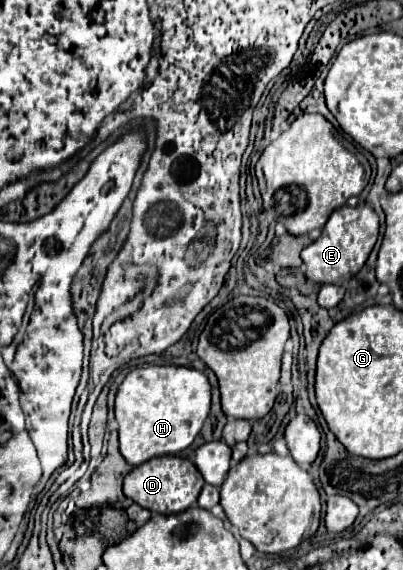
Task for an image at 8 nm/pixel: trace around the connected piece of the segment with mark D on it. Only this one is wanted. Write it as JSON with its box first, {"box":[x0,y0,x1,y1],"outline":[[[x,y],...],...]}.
{"box":[123,456,205,514],"outline":[[[157,456],[139,466],[135,466],[123,480],[123,492],[133,502],[139,502],[143,508],[159,514],[179,514],[193,506],[199,498],[205,480],[197,466],[181,456]]]}

